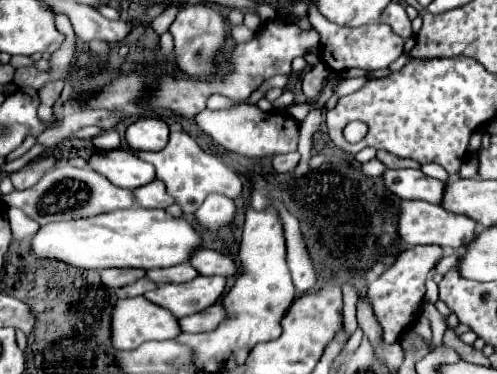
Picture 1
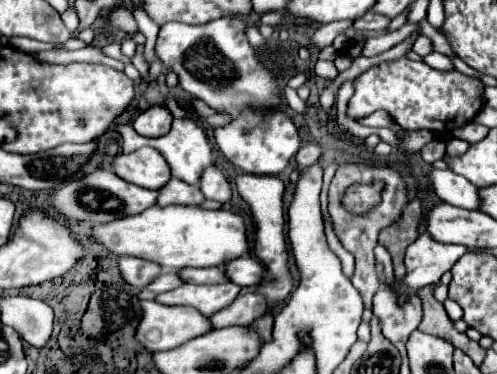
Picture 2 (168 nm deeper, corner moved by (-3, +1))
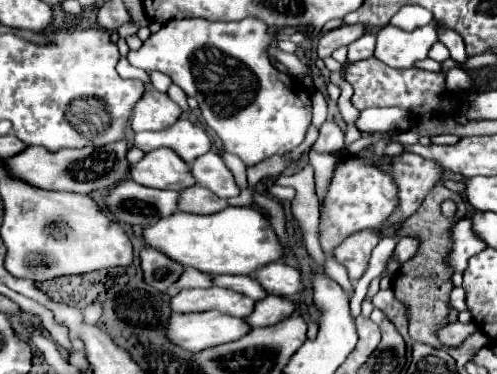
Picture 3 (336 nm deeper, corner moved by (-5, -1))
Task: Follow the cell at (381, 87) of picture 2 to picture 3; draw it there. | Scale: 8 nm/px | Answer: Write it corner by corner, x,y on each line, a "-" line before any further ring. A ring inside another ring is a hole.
365,58
357,62
347,62
343,70
347,82
355,88
355,94
351,96
351,102
357,110
365,110
371,106
399,106
399,108
409,108
415,114
425,114
433,112
437,108
445,108
441,100
445,100
445,76
441,72
425,72
417,68
405,68
397,70
381,60

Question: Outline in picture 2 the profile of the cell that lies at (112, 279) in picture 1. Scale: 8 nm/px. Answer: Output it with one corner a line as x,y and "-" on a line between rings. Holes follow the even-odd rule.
119,258
119,272
125,282
129,282
135,288
147,286
147,282
155,280
163,270
155,262
145,262
141,258

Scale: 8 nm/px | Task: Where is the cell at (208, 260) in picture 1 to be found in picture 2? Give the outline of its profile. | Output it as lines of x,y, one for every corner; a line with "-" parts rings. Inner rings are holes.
253,256
229,260
221,266
225,276
239,286
255,286
263,280
263,264

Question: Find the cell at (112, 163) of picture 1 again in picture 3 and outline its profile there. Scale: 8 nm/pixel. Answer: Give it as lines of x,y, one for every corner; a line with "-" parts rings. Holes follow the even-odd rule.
157,148
131,166
131,178
161,190
185,190
195,184
191,168
171,148

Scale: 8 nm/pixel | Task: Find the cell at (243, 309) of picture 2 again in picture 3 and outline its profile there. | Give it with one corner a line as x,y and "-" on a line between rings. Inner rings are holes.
267,296
265,300
255,304
255,310
251,316
247,316
249,324
253,326
271,326
285,318
289,318
295,312
295,302
281,298
281,296

